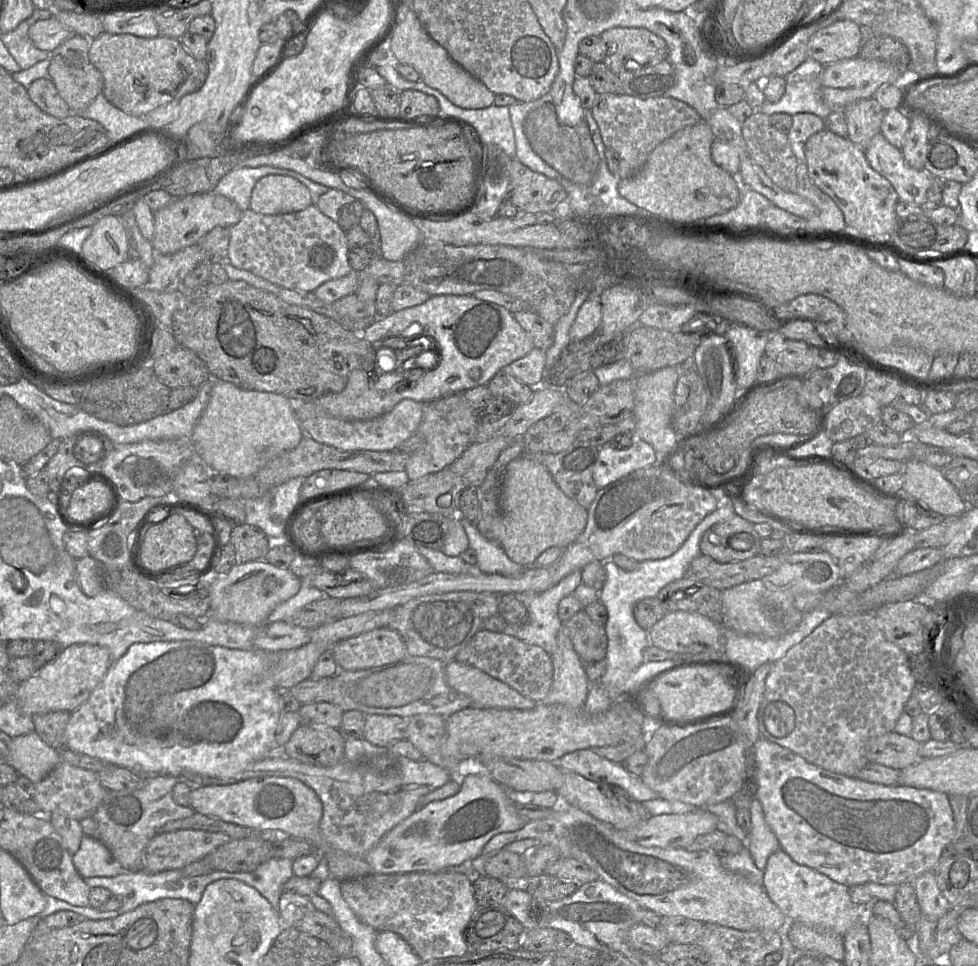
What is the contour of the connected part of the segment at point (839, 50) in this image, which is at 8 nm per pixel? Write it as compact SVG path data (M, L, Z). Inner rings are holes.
M838 19L812 36L808 46L808 58L825 66L857 57L861 46L861 27L850 20Z

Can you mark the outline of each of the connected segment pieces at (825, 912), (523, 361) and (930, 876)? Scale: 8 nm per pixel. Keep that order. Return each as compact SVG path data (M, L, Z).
M781 848L770 855L763 874L764 890L788 921L828 928L840 936L857 922L864 921L864 910L852 903L847 886L810 867L796 863Z
M534 347L526 356L504 368L506 372L531 387L545 385L545 351Z
M933 871L921 874L910 884L913 885L923 916L931 921L939 920L951 908L937 885Z

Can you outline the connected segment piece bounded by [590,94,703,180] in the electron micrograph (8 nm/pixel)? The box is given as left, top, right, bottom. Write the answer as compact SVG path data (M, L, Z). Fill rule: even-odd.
M597 94L595 105L590 111L605 147L613 150L619 157L620 180L636 174L659 144L676 132L703 120L686 103L665 96L642 99L626 94Z

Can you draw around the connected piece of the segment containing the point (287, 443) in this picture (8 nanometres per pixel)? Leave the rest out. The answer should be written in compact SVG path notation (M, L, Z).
M212 377L208 404L194 427L191 441L198 459L211 473L228 474L244 479L256 474L272 457L295 448L304 437L303 428L294 412L294 402L275 393L245 390L230 382Z

